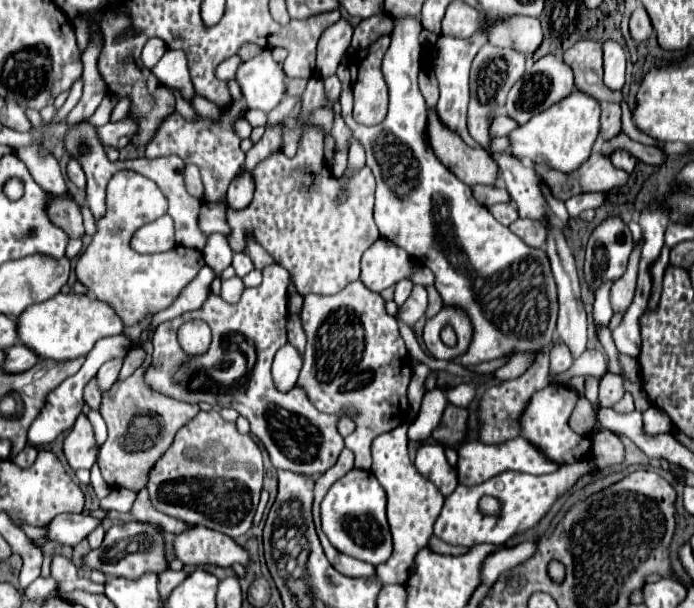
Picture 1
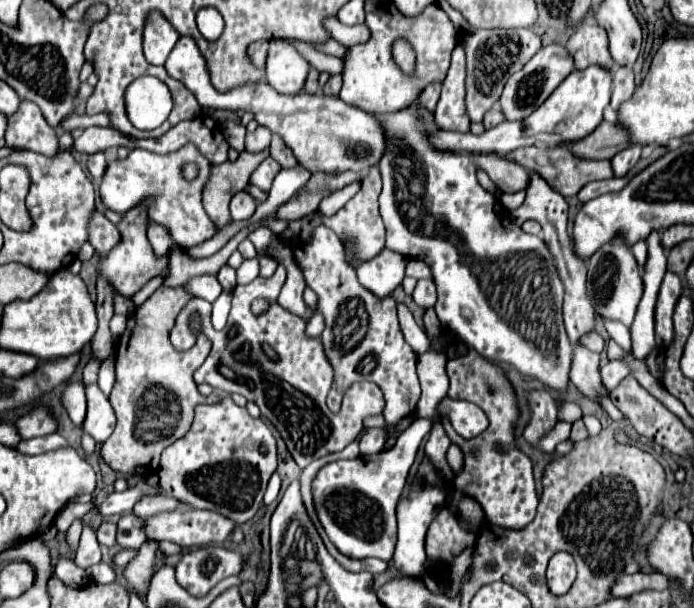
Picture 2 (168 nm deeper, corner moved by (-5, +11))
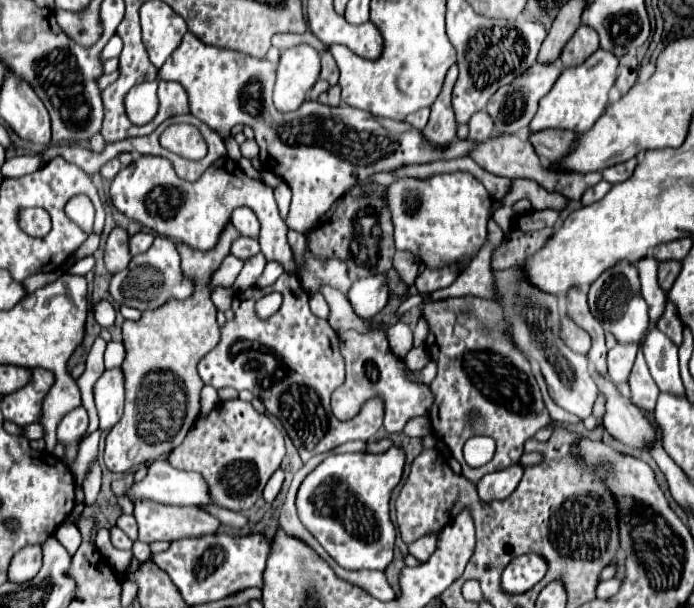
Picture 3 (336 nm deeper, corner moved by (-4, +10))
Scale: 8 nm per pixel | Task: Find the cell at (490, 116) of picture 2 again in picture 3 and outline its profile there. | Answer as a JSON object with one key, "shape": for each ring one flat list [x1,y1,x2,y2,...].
{"shape":[[479,111,469,119,469,139,471,141,485,141,493,135,493,119,487,111]]}

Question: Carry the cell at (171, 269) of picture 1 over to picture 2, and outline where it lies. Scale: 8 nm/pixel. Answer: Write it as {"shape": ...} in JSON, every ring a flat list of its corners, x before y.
{"shape":[[136,206,130,212,124,214,124,220,118,224,118,230,122,234,120,242,114,246,114,250,102,258,98,262,98,270,104,278,108,278,112,282,112,286,122,294,122,296,132,296,136,294,150,278,158,276,166,266,168,266,168,258,156,258,152,252,152,246,146,238,146,224,148,224,148,216,146,216,146,208]]}

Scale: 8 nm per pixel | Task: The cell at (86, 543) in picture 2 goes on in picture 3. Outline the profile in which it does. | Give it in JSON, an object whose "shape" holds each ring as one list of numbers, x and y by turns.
{"shape":[[95,463,89,477,85,479,85,485,83,485,83,491,85,491,85,505,93,505,95,499,97,499,97,493,101,489,101,467]]}

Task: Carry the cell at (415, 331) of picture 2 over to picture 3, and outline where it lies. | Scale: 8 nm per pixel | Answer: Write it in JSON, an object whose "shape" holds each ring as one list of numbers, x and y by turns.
{"shape":[[397,321,393,327,389,327,387,335,389,335,387,339,389,339,393,353,397,353,401,359,405,359,405,353,413,347,413,333,411,333,409,325,403,321]]}

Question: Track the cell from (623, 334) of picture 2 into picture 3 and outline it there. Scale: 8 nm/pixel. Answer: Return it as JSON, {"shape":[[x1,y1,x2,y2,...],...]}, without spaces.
{"shape":[[617,343,609,355,607,355,607,371,609,371,609,379,613,383,625,383,629,377,629,371,633,367,635,361,635,353,637,353,637,345,635,343]]}

